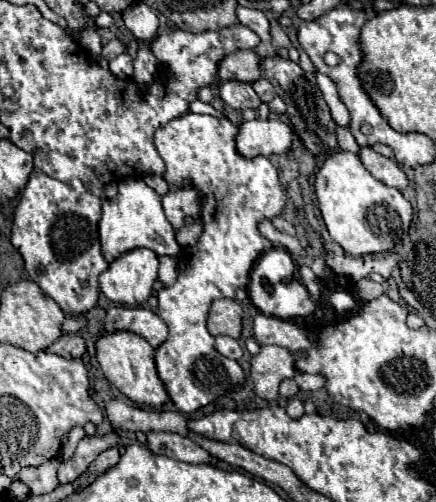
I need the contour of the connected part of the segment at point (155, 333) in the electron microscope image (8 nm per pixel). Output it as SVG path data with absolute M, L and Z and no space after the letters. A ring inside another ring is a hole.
M114 306L110 308L110 312L106 312L104 330L106 332L116 332L116 330L136 332L144 336L152 348L158 348L168 336L168 328L164 320L148 308Z

